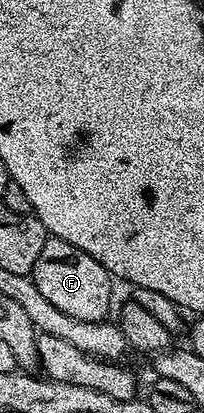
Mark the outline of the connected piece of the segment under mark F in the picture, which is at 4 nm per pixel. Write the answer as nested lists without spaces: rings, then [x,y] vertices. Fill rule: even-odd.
[[[49,237],[37,256],[37,265],[33,265],[30,277],[41,295],[69,317],[78,321],[101,322],[110,316],[112,275],[93,261],[89,253],[77,249],[77,245],[69,245],[69,241]]]

